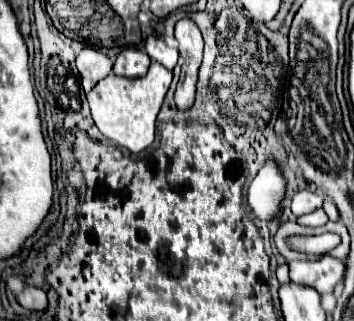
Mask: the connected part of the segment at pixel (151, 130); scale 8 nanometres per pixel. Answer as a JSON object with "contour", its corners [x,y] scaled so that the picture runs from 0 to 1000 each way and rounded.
{"contour":[[[427,196],[415,234],[398,246],[353,246],[319,227],[302,234],[291,252],[268,265],[268,277],[257,277],[257,290],[246,290],[246,315],[274,402],[302,433],[331,445],[336,458],[364,464],[370,477],[415,464],[438,433],[444,352],[477,265],[483,265],[483,221],[449,196]]]}

